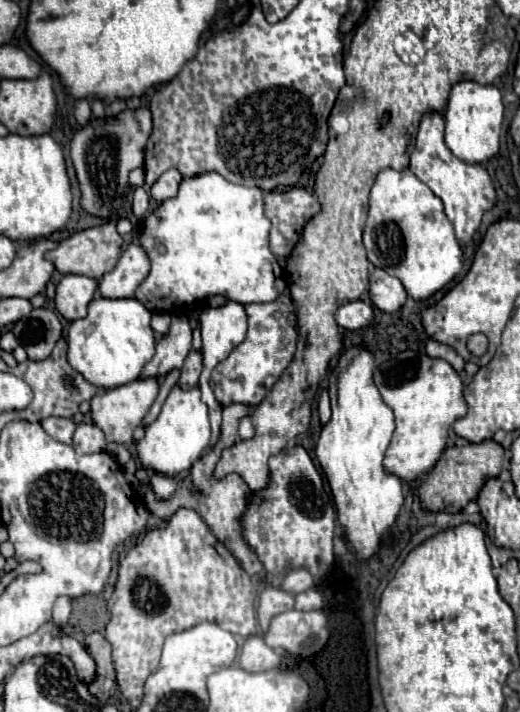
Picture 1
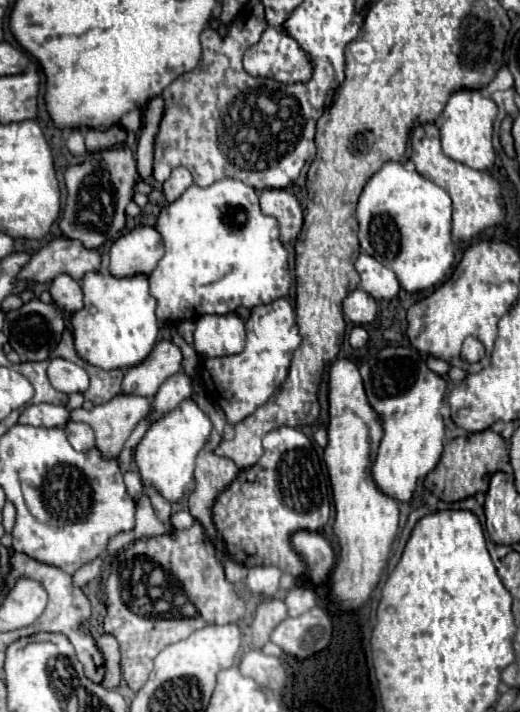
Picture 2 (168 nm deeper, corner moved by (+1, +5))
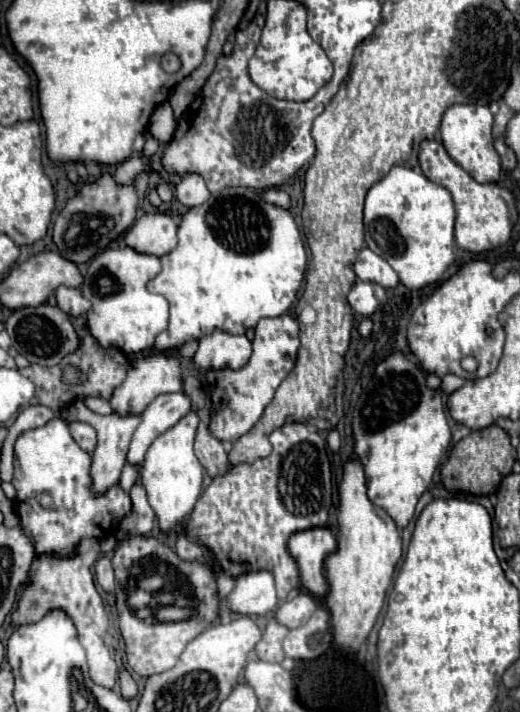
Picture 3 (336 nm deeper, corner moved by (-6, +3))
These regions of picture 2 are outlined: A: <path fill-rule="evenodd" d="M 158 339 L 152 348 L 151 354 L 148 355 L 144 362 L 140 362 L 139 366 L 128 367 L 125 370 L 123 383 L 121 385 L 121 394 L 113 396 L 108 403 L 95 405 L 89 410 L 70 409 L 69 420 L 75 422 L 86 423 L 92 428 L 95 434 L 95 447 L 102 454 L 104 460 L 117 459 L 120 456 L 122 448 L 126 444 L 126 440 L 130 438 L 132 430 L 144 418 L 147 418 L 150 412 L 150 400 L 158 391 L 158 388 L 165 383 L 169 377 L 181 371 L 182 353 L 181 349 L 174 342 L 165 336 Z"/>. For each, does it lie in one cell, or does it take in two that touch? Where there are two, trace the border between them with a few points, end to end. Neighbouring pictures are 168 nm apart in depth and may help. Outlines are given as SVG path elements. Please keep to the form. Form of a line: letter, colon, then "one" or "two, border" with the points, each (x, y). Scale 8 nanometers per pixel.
A: two, border (121, 394), (137, 394), (148, 398)

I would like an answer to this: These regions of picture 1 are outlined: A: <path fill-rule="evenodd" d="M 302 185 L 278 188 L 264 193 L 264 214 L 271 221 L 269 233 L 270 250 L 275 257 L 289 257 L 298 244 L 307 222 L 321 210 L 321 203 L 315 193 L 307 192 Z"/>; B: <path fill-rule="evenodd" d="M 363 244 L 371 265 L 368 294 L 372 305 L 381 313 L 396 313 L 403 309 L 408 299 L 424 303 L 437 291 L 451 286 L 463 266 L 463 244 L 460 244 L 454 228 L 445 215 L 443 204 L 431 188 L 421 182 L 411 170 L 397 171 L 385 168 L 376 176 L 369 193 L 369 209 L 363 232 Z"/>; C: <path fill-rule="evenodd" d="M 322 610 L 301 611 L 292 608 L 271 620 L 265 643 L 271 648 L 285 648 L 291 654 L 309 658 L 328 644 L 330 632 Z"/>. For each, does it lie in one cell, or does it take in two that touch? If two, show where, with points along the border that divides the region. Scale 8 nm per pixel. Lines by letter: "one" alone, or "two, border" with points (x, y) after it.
A: one
B: two, border (371, 268), (374, 266), (380, 267), (395, 276), (403, 285), (404, 292), (409, 297)
C: one

